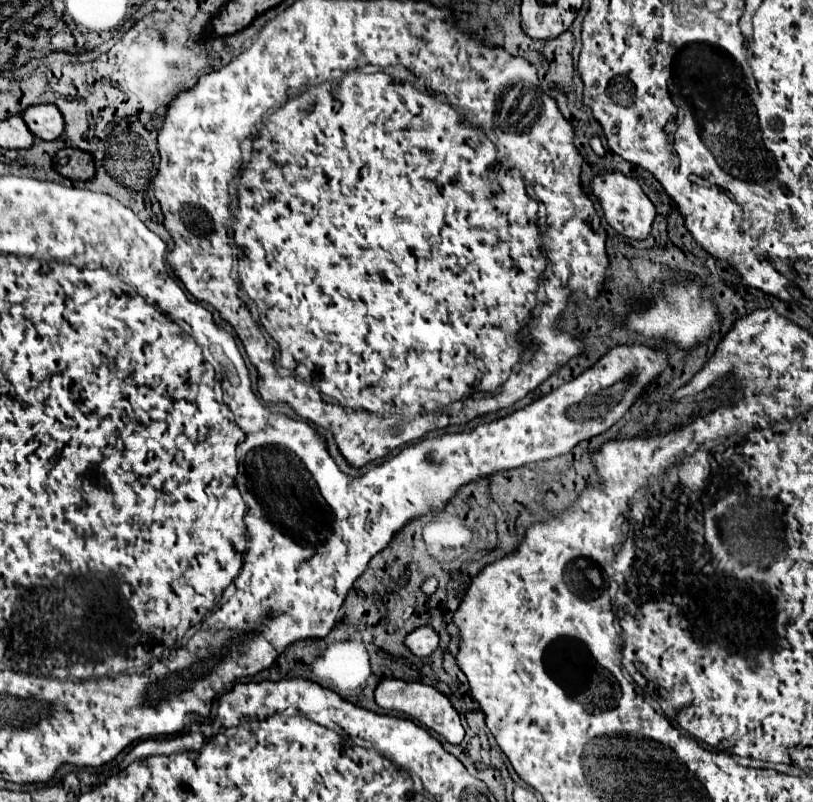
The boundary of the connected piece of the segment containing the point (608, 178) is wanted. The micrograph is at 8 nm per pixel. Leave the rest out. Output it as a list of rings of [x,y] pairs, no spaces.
[[[603,173],[601,177],[593,179],[593,193],[599,197],[605,219],[615,231],[619,231],[621,235],[627,235],[635,241],[643,241],[649,235],[653,219],[655,219],[655,205],[643,193],[643,189],[639,187],[637,181],[633,181],[621,173]]]

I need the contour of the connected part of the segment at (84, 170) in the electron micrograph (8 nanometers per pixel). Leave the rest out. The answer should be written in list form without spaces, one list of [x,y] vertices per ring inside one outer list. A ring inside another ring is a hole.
[[[61,149],[55,155],[55,169],[71,181],[91,181],[95,177],[93,157],[81,149]]]

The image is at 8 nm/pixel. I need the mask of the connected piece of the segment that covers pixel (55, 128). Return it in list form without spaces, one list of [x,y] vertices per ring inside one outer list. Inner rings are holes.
[[[37,105],[35,109],[27,109],[27,113],[23,113],[23,121],[31,133],[43,141],[55,141],[65,131],[63,115],[55,105]]]

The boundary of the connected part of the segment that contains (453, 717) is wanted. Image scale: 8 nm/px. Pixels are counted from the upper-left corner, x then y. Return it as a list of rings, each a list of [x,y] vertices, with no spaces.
[[[383,679],[375,689],[375,701],[377,701],[379,707],[383,707],[387,711],[401,711],[401,713],[411,715],[421,725],[425,725],[427,729],[443,735],[453,745],[459,745],[463,741],[465,731],[463,731],[459,713],[453,709],[451,701],[431,685],[409,683],[409,681],[399,681],[399,679]]]

